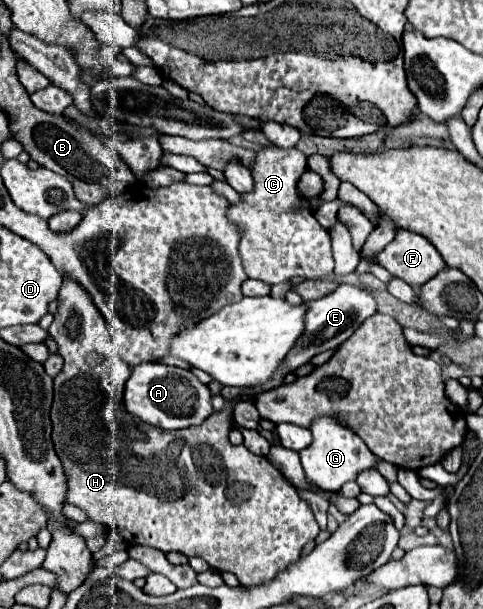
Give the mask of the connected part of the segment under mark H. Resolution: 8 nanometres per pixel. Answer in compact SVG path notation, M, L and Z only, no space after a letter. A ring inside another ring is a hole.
M63 276L63 286L59 290L57 304L59 306L55 312L55 320L49 326L49 334L59 344L59 354L63 356L65 366L55 376L55 398L53 398L53 406L51 406L51 424L53 424L53 444L55 444L57 456L63 462L65 476L67 476L67 502L85 510L89 520L101 522L107 528L115 530L131 546L141 544L141 546L151 546L151 548L163 550L165 554L167 552L183 552L189 558L199 556L205 562L209 562L211 568L215 568L219 572L235 574L243 586L257 586L257 582L269 582L269 578L273 578L273 574L277 574L277 570L285 570L285 566L289 566L289 562L297 562L301 548L307 542L313 542L319 534L319 526L315 522L315 516L313 516L309 502L299 496L299 492L285 480L285 476L265 456L253 454L249 448L233 446L229 442L229 432L233 428L231 426L233 408L243 401L254 403L253 396L235 396L231 400L225 400L223 410L213 412L201 426L189 426L189 428L167 432L167 430L161 430L157 426L145 424L143 420L131 416L123 406L123 388L125 388L127 378L131 376L131 366L127 366L127 362L121 362L121 358L117 358L117 354L113 354L113 340L109 338L109 328L105 326L105 318L101 318L101 310L97 310L97 306L93 306L93 298L89 298L89 292L79 282L73 282L73 278Z

